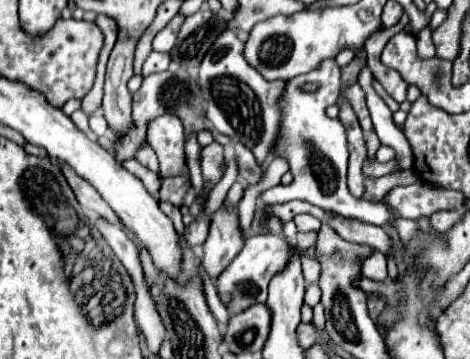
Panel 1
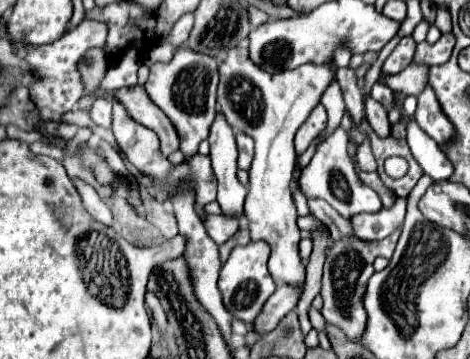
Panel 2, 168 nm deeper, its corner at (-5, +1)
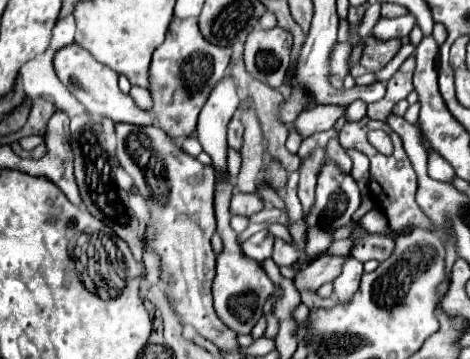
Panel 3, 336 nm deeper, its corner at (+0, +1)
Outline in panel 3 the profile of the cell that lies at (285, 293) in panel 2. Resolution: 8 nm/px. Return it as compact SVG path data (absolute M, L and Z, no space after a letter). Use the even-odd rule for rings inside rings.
M320 256L312 264L308 264L304 270L300 270L294 278L294 286L298 292L304 290L318 290L322 284L332 282L340 274L344 258L342 256Z

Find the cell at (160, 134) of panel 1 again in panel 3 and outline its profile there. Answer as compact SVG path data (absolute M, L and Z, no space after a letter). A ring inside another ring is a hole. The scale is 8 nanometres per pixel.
M68 44L54 54L54 70L60 82L70 90L70 94L92 114L92 116L108 116L114 122L126 122L136 126L150 126L154 124L152 114L136 106L130 94L124 94L118 88L118 74L110 70L106 64L98 62L88 50L78 44Z

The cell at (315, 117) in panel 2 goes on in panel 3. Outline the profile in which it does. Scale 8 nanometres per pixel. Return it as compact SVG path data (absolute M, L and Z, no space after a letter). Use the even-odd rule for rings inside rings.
M316 106L310 110L304 110L292 124L292 128L302 136L308 138L316 132L324 132L330 130L336 120L344 114L344 110L340 106Z

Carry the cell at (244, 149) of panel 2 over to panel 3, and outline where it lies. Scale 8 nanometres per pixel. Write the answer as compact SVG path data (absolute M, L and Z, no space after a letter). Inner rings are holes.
M232 118L228 124L228 146L234 150L242 148L242 122L240 118Z

